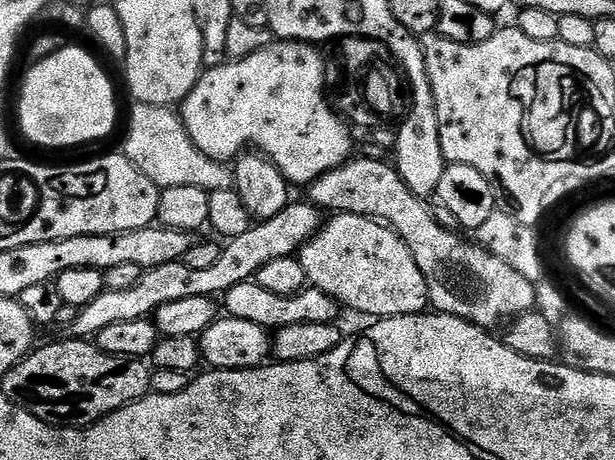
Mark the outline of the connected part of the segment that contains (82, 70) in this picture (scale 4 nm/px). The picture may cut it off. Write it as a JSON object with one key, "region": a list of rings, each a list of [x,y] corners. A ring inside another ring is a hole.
{"region":[[[65,46],[57,50],[57,54],[49,54],[49,58],[34,61],[30,65],[27,77],[23,80],[23,89],[19,92],[19,128],[35,144],[40,144],[43,148],[75,148],[78,144],[91,144],[94,140],[103,140],[115,128],[115,88],[111,85],[111,80],[107,77],[107,72],[86,52],[83,48],[71,48]]]}

